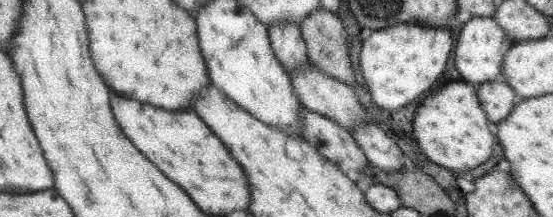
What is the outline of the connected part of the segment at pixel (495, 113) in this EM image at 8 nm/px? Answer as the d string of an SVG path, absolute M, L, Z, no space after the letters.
M500 79L478 84L475 93L487 120L494 124L506 118L506 114L510 114L510 110L514 108L514 102L517 101L514 100L516 94L510 85L503 83Z

